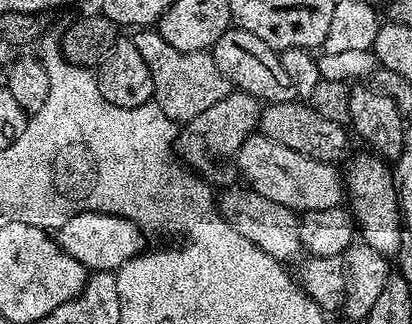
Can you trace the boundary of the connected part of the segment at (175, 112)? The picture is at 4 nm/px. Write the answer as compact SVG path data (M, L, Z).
M140 29L131 36L132 44L142 53L142 61L146 61L146 69L150 69L150 77L154 81L154 102L157 107L170 117L173 123L183 125L189 123L198 113L210 109L217 101L222 101L230 90L226 77L214 65L208 51L183 51L174 49L156 29Z

